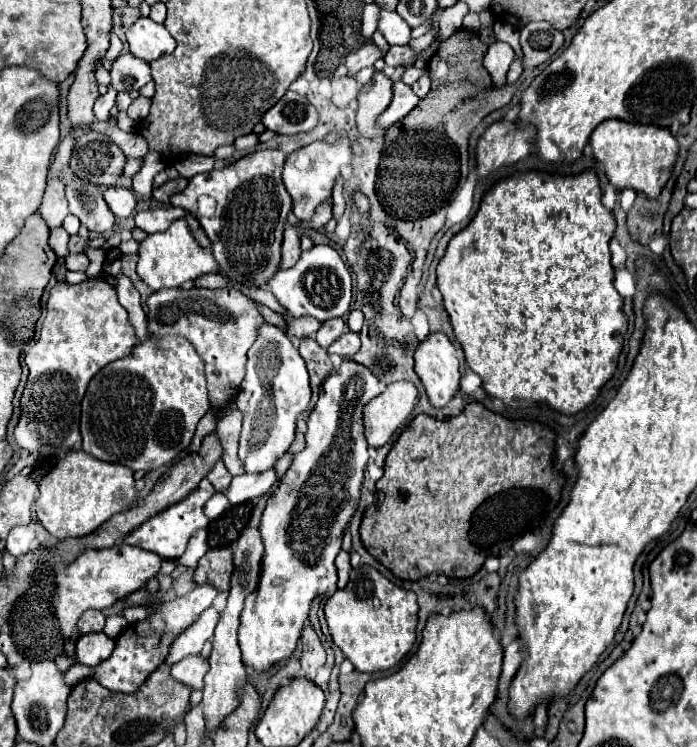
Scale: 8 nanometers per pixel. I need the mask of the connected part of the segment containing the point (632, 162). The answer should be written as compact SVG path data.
M605 120L605 124L599 124L593 130L589 144L595 158L603 162L609 182L617 190L633 188L637 192L645 192L647 198L657 198L661 194L663 186L671 178L671 170L679 154L679 144L667 128L651 124L625 124L625 120Z

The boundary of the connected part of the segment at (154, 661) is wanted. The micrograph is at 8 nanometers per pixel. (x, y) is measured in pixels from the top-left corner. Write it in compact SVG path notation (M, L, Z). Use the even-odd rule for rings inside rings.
M199 584L195 590L191 590L189 594L173 600L173 602L163 602L163 606L159 606L153 616L151 616L151 622L139 622L135 624L133 628L127 628L119 640L117 640L117 646L115 646L115 652L111 654L111 658L103 660L99 666L91 668L91 666L81 666L81 664L73 664L67 672L65 672L65 682L75 686L77 682L81 682L83 678L95 678L99 680L105 688L113 690L113 692L135 692L143 682L145 678L165 660L167 652L169 652L169 646L171 642L187 628L195 622L195 618L211 606L211 602L217 598L219 590L211 584ZM149 626L149 634L143 632L145 628Z

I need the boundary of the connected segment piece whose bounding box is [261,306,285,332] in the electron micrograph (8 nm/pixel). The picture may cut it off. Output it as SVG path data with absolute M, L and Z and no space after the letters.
M261 306L261 314L265 316L265 320L267 320L269 324L277 324L277 326L285 332L285 318L281 318L279 312L273 312L273 310L269 310L267 306Z

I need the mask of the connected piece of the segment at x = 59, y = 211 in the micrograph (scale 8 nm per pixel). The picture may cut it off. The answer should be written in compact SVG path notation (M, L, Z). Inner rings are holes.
M47 180L47 190L43 196L43 204L39 208L43 220L51 228L61 226L65 216L69 214L67 206L69 206L69 202L65 200L65 186L61 184L61 180Z

